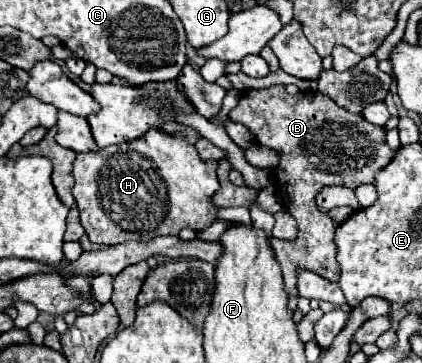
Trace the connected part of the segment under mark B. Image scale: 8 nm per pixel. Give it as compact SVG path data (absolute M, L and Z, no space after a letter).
M272 85L268 89L250 89L250 91L242 93L238 105L230 111L230 119L236 121L236 123L242 123L244 127L248 127L256 135L256 141L260 145L266 145L266 147L280 153L280 165L272 171L276 181L278 181L276 189L280 191L282 205L298 221L298 239L294 241L294 245L292 245L292 241L278 241L274 237L270 239L270 243L274 247L274 253L276 253L276 259L278 259L278 263L282 267L286 291L288 293L298 293L296 291L296 273L298 273L298 269L308 269L312 273L322 275L328 281L338 281L340 269L338 269L336 245L334 245L334 233L338 229L338 223L334 223L326 211L318 209L316 195L326 185L342 185L342 187L356 189L358 185L374 183L374 175L380 169L384 169L384 165L390 163L394 159L394 153L396 153L390 147L386 147L384 129L368 123L362 115L352 115L346 109L334 105L334 101L330 101L322 93L304 93L304 91L300 91L296 95L290 95L290 93L286 93L284 85Z

